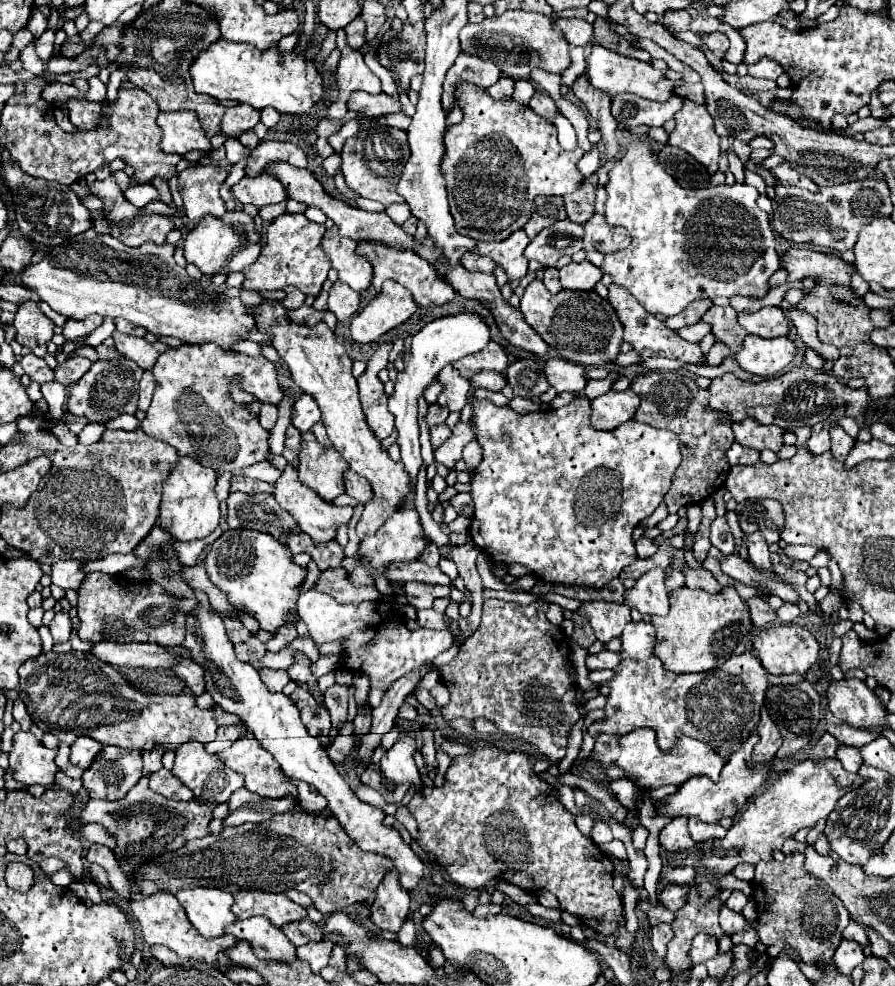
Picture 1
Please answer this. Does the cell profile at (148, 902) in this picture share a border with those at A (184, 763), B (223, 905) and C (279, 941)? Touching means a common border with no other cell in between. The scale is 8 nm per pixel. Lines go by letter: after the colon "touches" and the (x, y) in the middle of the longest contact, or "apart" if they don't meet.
A: apart
B: touches (192, 924)
C: touches (232, 935)

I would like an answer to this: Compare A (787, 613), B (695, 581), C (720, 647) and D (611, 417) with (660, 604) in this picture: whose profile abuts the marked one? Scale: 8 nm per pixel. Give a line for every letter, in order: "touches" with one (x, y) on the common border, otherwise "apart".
A: apart
B: apart
C: touches (668, 610)
D: apart

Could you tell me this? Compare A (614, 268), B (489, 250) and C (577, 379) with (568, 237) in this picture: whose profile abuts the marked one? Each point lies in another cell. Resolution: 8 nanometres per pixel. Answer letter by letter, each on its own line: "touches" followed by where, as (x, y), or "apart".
A: apart
B: touches (524, 250)
C: apart

